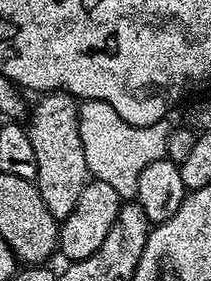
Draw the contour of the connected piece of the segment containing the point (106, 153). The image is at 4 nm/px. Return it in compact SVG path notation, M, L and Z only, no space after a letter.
M103 100L82 101L77 108L77 119L83 139L83 156L87 156L90 175L98 182L111 184L123 200L136 199L143 168L165 157L170 123L162 120L150 126L127 124L127 120L123 120L123 116Z

